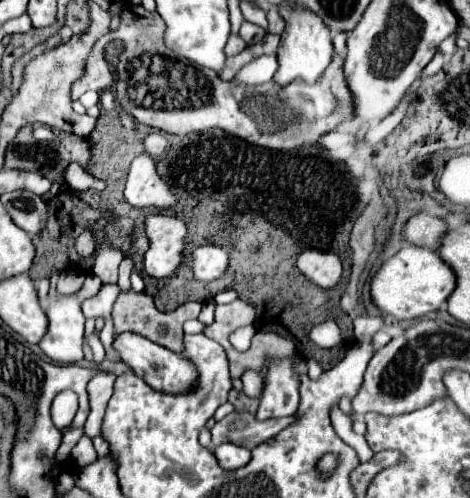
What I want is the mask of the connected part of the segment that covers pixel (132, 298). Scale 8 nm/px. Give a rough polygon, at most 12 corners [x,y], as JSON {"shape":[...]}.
{"shape":[[120,291],[116,333],[138,333],[182,351],[182,323],[196,303],[160,313],[148,295]]}

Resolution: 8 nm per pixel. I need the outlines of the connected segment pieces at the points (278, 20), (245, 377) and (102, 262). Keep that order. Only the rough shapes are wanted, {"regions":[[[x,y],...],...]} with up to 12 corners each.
{"regions":[[[276,5],[266,13],[270,33],[284,31],[284,19]],[[244,371],[242,387],[250,397],[260,397],[262,375]],[[114,249],[97,253],[93,274],[116,284],[124,254]]]}

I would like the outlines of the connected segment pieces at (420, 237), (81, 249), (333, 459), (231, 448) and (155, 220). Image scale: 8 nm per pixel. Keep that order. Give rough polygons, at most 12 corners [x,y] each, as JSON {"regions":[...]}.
{"regions":[[[418,213],[406,221],[406,243],[436,249],[446,223]],[[86,231],[74,241],[80,257],[94,251],[92,235]],[[326,453],[318,461],[322,477],[334,473],[338,465],[338,455]],[[222,443],[214,455],[222,469],[234,471],[252,459],[252,453],[234,443]],[[148,215],[146,273],[170,277],[182,261],[186,223]]]}

